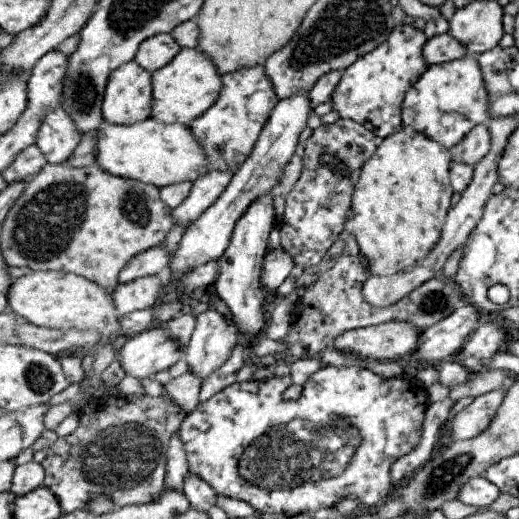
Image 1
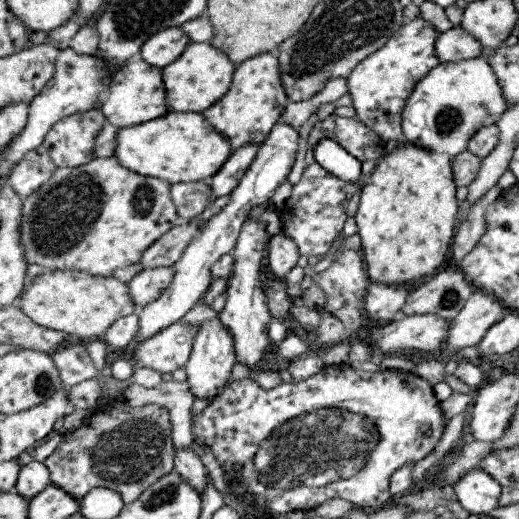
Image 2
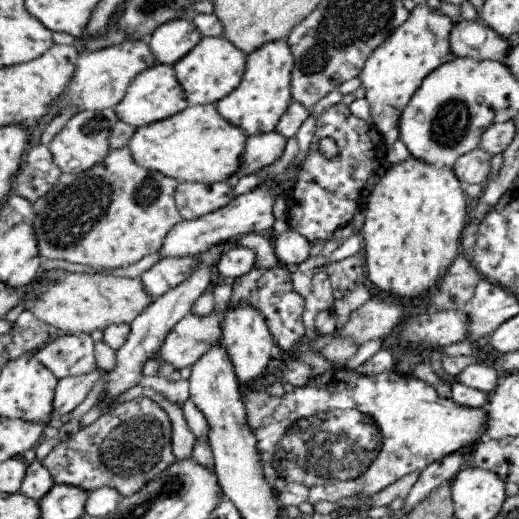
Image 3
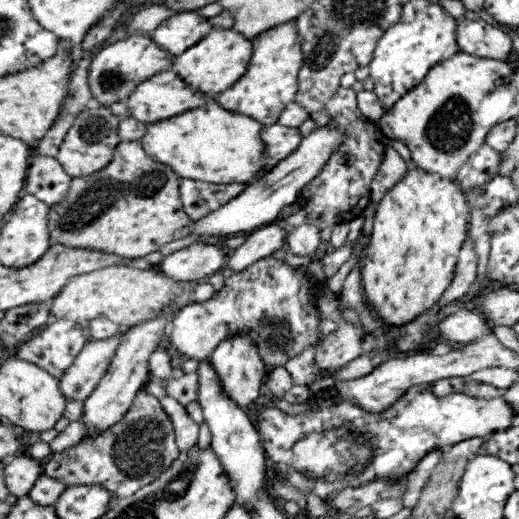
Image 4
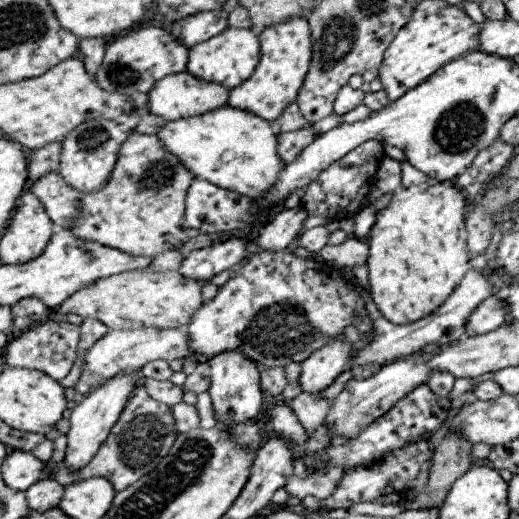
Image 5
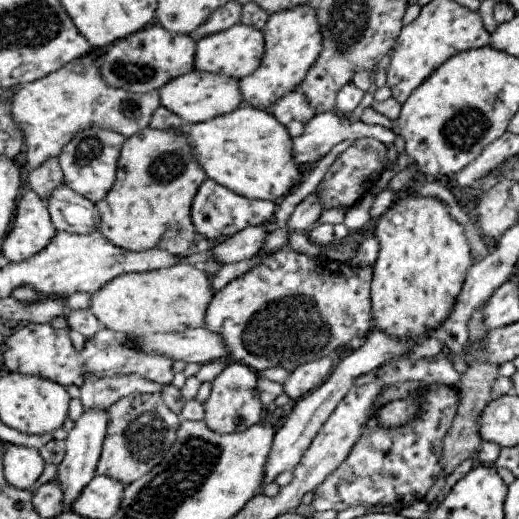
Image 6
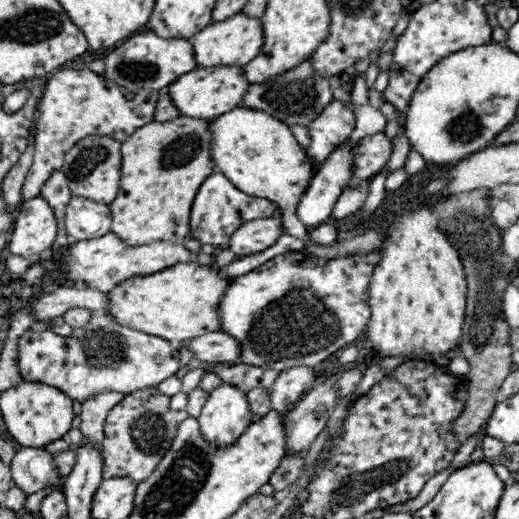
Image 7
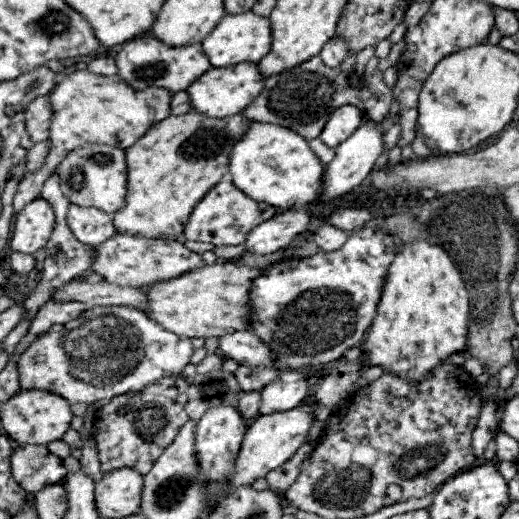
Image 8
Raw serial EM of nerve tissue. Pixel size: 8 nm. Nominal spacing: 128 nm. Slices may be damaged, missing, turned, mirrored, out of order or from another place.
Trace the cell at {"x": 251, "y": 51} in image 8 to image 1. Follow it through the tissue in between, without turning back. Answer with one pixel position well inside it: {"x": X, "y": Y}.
{"x": 189, "y": 87}

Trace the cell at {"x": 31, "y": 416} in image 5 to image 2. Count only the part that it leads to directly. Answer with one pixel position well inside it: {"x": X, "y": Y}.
{"x": 23, "y": 380}

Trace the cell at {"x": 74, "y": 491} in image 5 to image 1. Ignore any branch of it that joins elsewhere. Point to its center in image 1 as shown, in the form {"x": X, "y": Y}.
{"x": 37, "y": 510}

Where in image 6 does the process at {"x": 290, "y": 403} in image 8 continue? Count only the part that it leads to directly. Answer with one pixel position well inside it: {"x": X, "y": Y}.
{"x": 305, "y": 380}

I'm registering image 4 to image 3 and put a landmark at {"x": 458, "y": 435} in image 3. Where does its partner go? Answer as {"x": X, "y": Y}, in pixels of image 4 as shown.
{"x": 462, "y": 427}

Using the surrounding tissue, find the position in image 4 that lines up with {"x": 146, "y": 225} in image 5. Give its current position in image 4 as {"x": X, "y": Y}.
{"x": 147, "y": 222}

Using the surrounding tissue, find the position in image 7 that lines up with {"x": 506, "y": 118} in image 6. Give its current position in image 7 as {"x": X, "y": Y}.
{"x": 505, "y": 117}

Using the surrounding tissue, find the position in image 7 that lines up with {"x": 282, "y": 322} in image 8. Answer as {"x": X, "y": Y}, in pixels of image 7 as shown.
{"x": 277, "y": 320}

